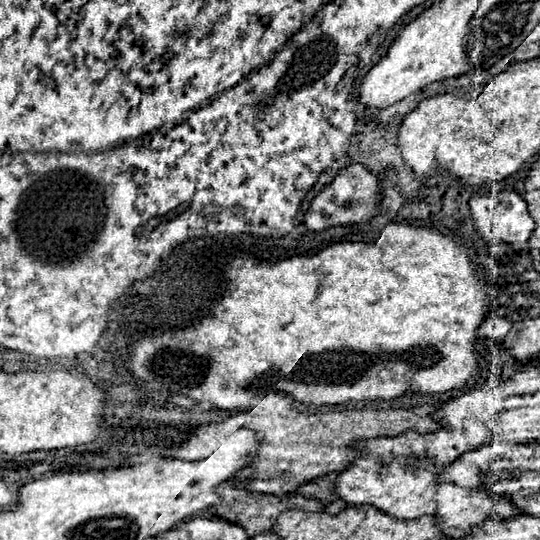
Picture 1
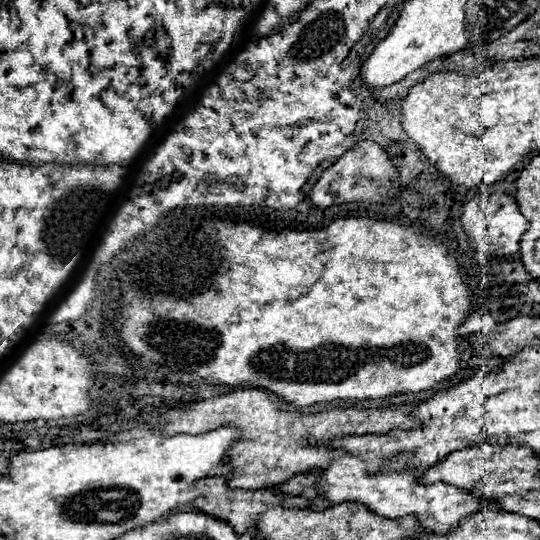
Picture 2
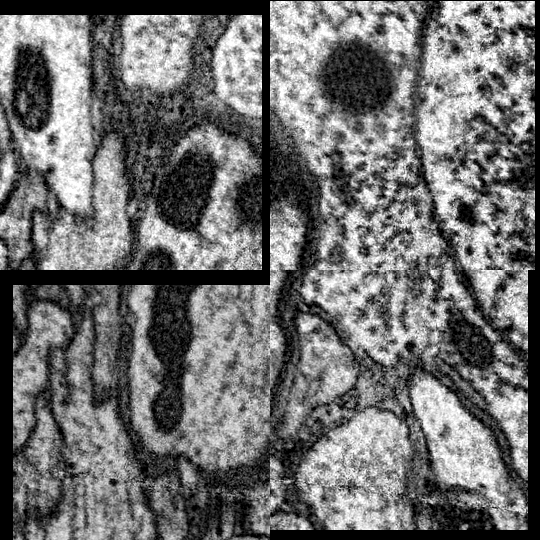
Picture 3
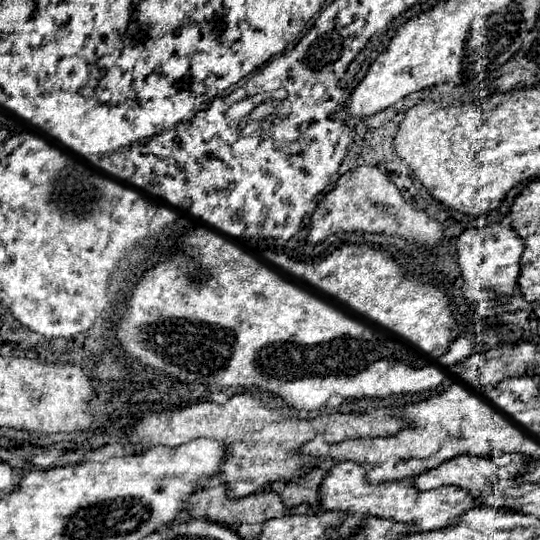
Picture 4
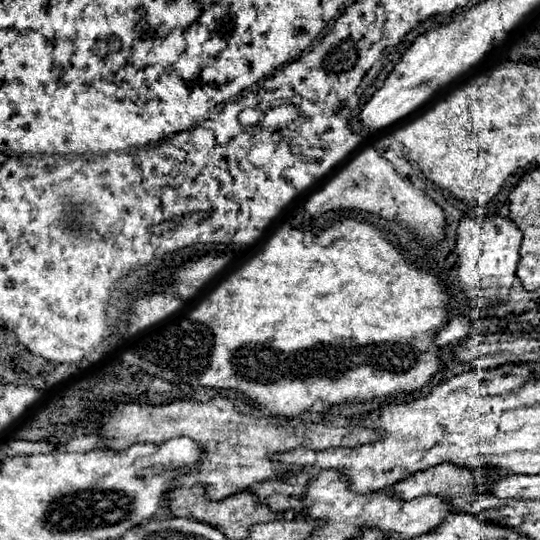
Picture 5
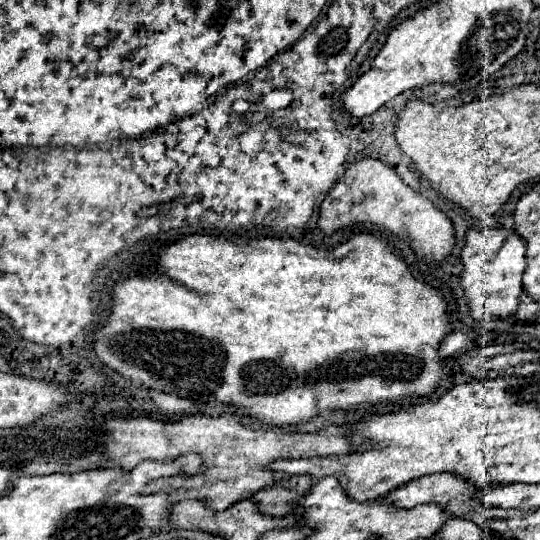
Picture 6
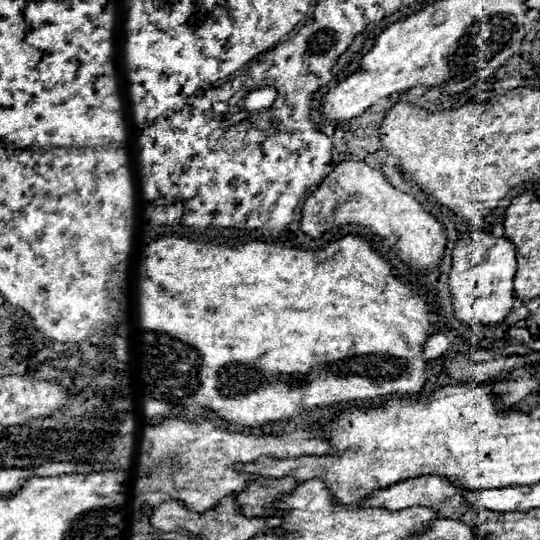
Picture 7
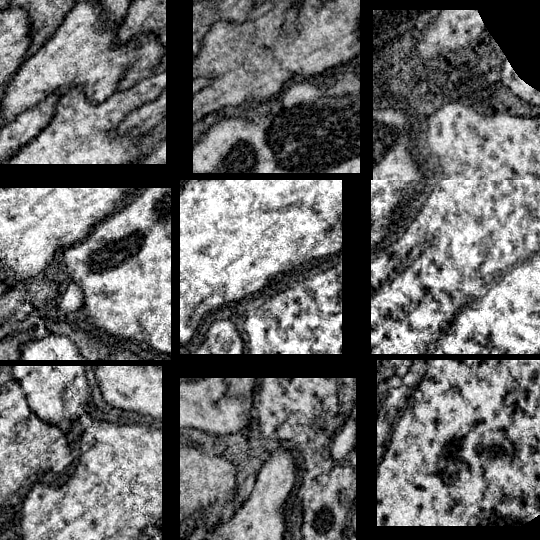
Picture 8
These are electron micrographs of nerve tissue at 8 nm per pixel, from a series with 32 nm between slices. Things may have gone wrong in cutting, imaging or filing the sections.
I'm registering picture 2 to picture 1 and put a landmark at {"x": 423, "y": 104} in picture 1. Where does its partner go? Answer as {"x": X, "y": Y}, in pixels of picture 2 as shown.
{"x": 428, "y": 78}

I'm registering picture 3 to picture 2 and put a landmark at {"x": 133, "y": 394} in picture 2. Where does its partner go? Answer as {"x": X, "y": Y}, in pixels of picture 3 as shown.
{"x": 139, "y": 137}

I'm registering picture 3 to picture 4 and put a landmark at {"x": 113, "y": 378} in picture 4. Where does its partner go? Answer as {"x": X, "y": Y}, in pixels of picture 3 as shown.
{"x": 166, "y": 107}

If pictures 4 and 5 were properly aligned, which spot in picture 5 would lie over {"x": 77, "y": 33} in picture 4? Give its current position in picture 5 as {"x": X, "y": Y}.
{"x": 88, "y": 28}

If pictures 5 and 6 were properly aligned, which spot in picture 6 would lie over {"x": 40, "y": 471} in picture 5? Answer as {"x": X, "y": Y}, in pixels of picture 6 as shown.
{"x": 55, "y": 490}

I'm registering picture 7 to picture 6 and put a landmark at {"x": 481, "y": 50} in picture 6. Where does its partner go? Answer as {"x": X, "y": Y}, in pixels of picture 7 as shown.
{"x": 478, "y": 50}

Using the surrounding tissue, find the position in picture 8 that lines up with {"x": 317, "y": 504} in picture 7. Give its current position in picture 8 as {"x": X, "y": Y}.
{"x": 88, "y": 81}

